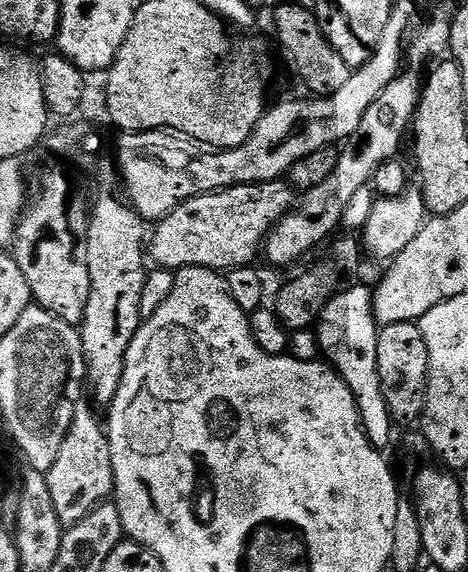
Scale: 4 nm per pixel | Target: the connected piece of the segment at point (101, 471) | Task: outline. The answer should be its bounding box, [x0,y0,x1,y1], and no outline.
[45,403,115,526]

